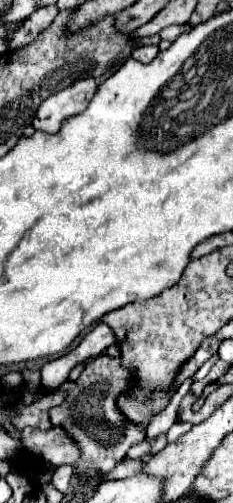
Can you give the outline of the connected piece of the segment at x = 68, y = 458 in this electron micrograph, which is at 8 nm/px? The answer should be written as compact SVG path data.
M54 426L46 432L40 432L36 428L24 428L22 446L30 454L40 456L42 460L50 462L52 466L76 464L82 454L76 440L62 426Z

